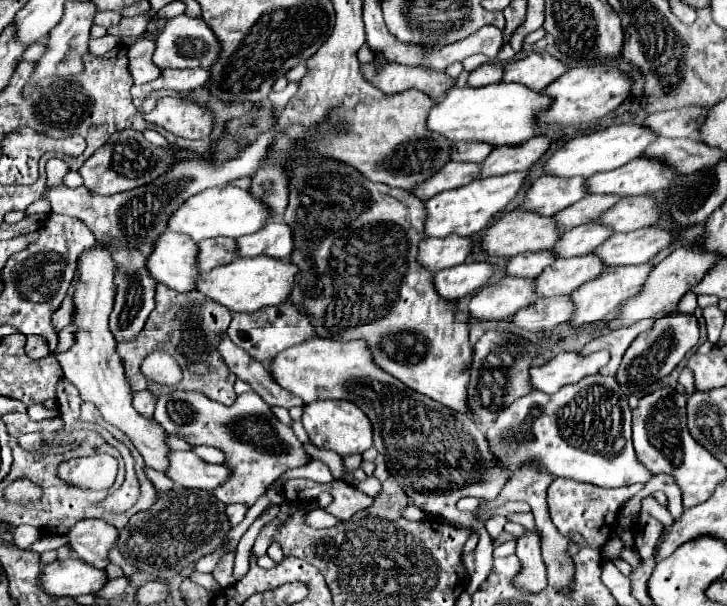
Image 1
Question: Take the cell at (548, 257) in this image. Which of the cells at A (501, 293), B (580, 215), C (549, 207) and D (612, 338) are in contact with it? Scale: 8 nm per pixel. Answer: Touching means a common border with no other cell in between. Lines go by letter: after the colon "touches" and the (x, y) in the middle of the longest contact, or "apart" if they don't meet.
A: touches (519, 276)
B: apart
C: apart
D: apart

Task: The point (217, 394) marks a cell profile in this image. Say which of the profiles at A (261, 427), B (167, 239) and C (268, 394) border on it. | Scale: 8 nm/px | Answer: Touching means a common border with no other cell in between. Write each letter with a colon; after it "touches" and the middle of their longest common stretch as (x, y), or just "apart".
A: touches (202, 393)
B: touches (175, 290)
C: touches (223, 359)

